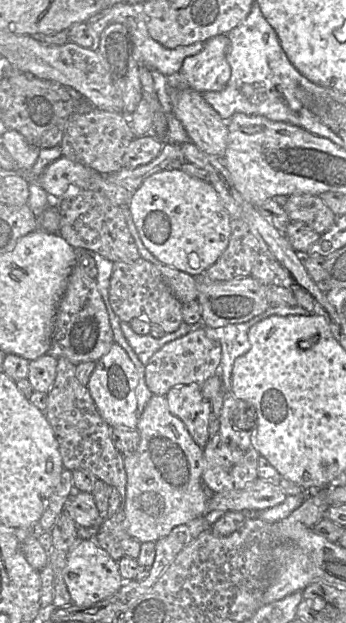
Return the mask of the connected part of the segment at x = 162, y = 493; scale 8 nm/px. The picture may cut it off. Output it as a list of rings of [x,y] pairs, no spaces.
[[[153,395],[139,417],[136,451],[123,456],[126,473],[124,528],[141,544],[156,542],[177,526],[205,517],[208,498],[213,494],[203,485],[203,449],[189,434],[184,423],[171,414],[165,396]]]

